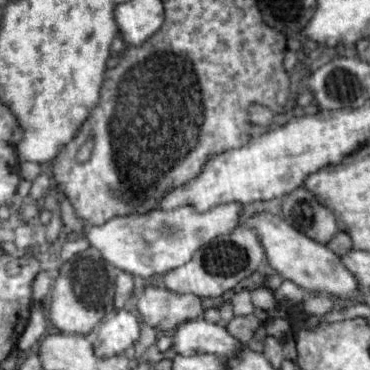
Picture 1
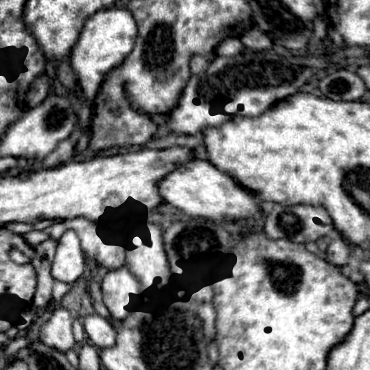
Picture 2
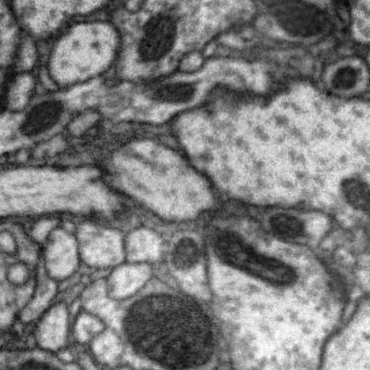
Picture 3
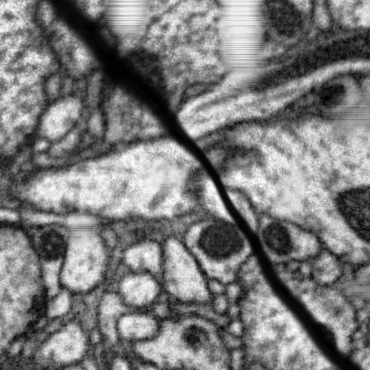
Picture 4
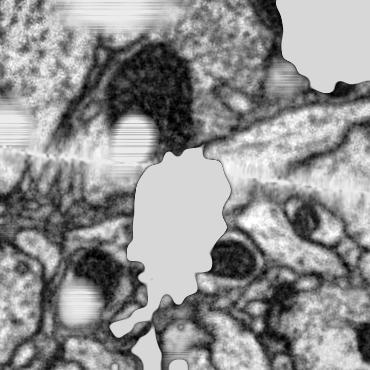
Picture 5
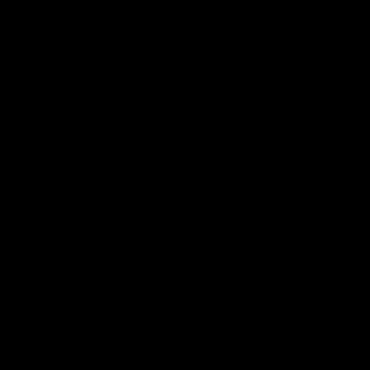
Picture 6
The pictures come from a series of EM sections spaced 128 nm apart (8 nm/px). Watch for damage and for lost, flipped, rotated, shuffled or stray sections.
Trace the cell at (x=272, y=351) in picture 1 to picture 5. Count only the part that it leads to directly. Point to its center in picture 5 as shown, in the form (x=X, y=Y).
(x=282, y=367)

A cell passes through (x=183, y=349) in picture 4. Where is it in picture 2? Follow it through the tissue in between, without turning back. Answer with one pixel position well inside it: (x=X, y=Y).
(x=154, y=352)

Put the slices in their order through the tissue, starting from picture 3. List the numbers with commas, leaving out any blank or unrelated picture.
3, 2, 4, 5, 1

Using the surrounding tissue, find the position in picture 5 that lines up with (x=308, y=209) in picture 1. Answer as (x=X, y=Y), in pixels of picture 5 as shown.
(x=315, y=208)

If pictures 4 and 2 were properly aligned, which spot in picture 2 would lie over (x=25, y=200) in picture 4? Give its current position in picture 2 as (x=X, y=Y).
(x=20, y=213)

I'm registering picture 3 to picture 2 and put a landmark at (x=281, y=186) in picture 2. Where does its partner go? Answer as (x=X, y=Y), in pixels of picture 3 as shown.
(x=277, y=193)

